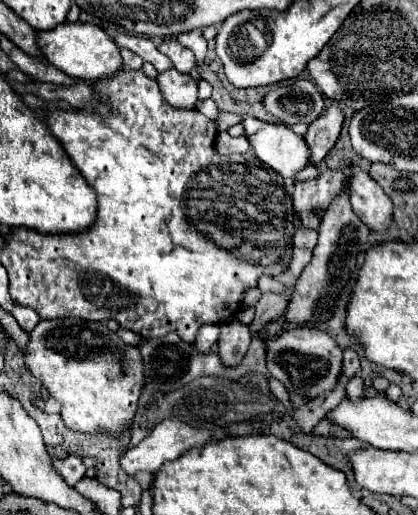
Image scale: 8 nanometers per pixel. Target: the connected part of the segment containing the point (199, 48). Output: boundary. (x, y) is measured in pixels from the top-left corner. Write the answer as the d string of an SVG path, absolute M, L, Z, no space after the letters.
M201 32L181 34L181 36L177 36L177 42L183 44L183 48L193 50L193 54L195 54L195 58L197 58L197 64L203 64L205 52L207 52L207 42L201 38Z

